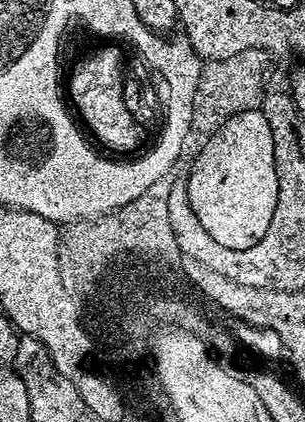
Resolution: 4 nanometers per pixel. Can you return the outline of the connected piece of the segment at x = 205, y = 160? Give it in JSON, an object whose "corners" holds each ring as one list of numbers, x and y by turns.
{"corners":[[250,106,243,112,228,116,223,132,218,134,210,146,200,150,203,154,201,163,190,161,189,168,195,171,195,177,190,179,193,197,188,201,189,206,214,241,229,246,229,250,249,250,249,246,257,246,257,242,265,238,265,230,269,230,269,222,273,222,273,206,277,206,279,187,273,158,273,130,269,130,263,111]]}

